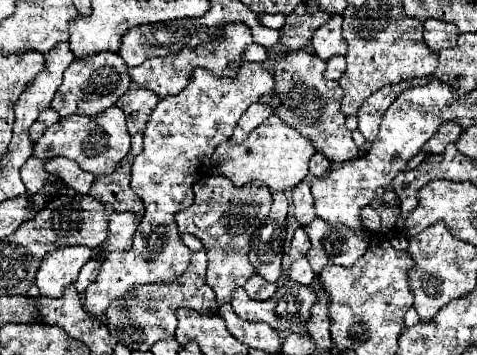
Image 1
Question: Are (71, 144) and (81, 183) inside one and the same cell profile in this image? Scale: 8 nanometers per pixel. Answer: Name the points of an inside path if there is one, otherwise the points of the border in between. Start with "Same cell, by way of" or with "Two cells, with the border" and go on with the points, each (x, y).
Two cells, with the border (49, 160), (55, 157), (71, 158), (82, 170), (94, 174), (96, 177)

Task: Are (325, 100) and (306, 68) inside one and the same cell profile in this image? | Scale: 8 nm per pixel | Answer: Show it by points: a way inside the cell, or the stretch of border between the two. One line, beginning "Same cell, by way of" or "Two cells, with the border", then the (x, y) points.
Same cell, by way of (324, 96)

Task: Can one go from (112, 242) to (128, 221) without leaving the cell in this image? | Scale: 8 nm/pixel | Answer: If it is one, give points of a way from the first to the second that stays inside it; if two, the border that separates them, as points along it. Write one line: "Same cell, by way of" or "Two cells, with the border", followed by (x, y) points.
Same cell, by way of (115, 242)

